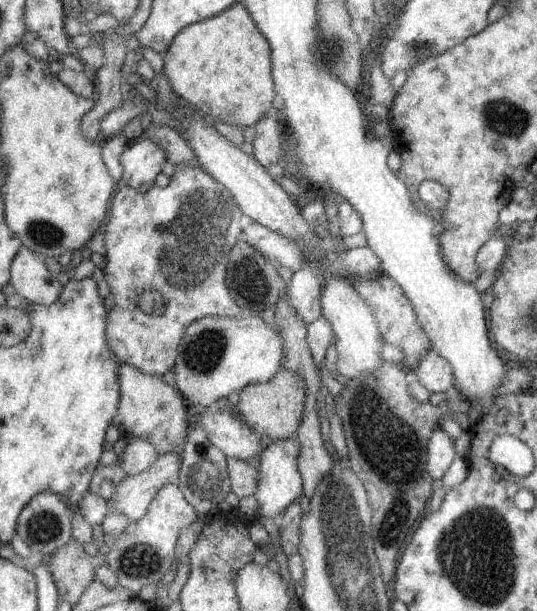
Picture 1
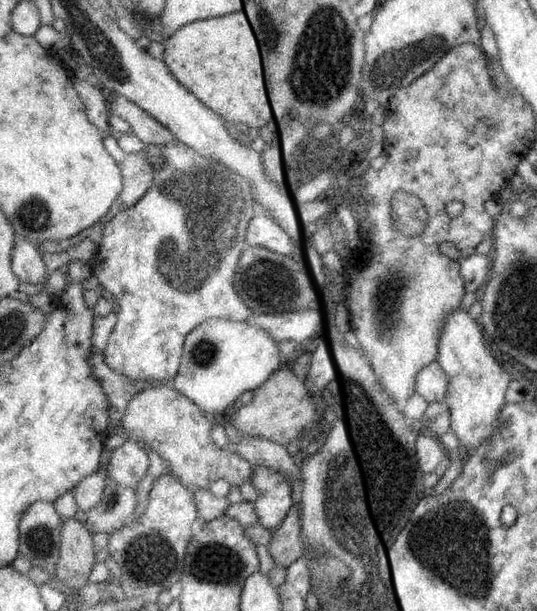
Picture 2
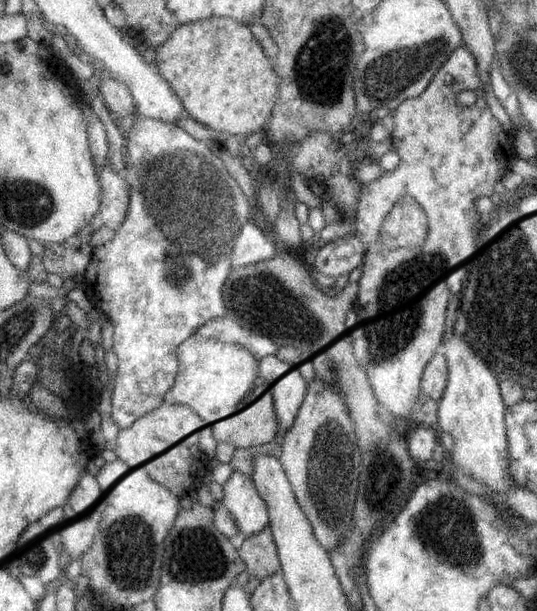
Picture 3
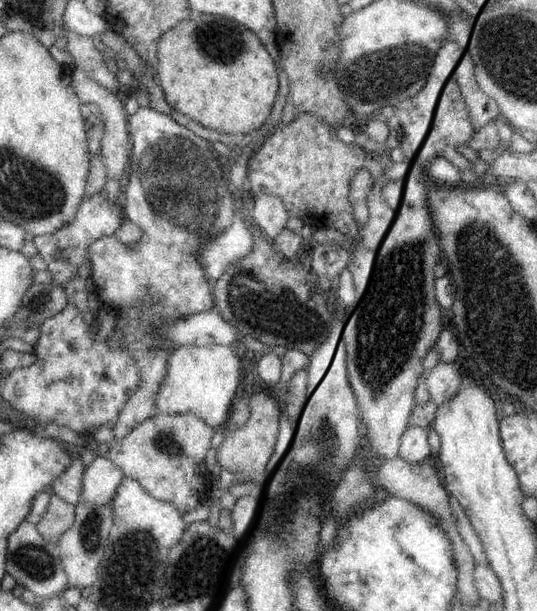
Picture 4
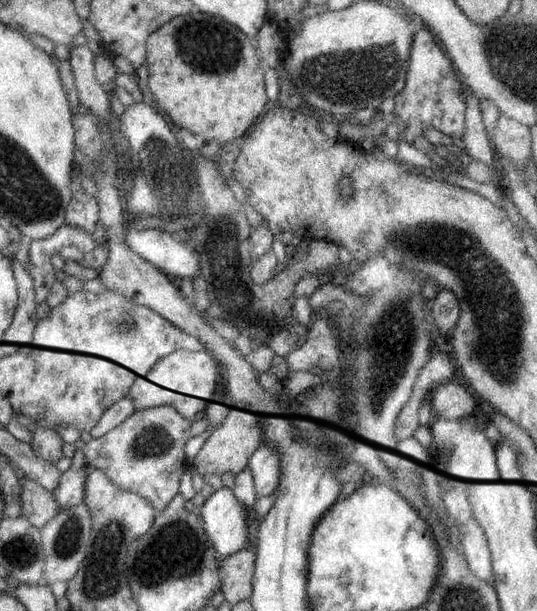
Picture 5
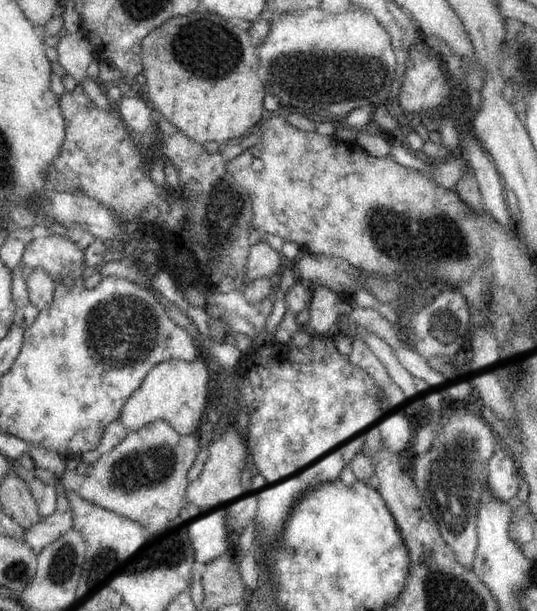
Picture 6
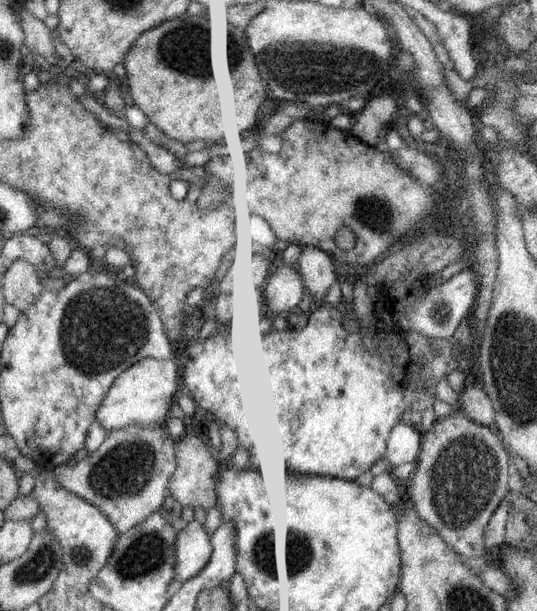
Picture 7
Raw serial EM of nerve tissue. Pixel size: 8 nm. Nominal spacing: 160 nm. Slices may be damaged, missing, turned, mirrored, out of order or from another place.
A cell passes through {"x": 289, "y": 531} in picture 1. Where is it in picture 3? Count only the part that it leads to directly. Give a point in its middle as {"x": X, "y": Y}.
{"x": 258, "y": 552}

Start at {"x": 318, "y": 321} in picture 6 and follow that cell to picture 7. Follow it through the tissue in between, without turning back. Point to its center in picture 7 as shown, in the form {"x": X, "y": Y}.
{"x": 315, "y": 268}

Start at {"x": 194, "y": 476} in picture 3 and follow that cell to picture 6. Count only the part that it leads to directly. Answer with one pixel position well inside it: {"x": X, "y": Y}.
{"x": 144, "y": 479}

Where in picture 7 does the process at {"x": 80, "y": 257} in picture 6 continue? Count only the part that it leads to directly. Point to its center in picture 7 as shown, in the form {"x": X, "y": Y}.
{"x": 16, "y": 247}

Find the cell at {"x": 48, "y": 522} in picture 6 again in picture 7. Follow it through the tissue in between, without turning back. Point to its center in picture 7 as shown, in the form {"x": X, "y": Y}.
{"x": 11, "y": 541}

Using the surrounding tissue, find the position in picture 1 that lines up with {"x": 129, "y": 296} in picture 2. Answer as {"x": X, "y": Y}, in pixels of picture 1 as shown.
{"x": 125, "y": 297}

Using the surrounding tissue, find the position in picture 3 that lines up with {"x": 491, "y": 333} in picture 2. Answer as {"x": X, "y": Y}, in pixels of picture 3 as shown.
{"x": 488, "y": 323}

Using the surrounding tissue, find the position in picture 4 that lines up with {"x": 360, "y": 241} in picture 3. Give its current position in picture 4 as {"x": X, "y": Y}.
{"x": 362, "y": 237}

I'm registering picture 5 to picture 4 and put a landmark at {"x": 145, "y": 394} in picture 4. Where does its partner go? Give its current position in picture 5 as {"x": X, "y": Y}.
{"x": 139, "y": 385}

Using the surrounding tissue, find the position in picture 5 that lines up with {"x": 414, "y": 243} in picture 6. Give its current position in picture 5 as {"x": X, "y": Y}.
{"x": 407, "y": 238}

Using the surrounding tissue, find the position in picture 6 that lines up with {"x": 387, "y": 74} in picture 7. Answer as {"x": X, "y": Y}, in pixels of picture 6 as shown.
{"x": 376, "y": 81}

